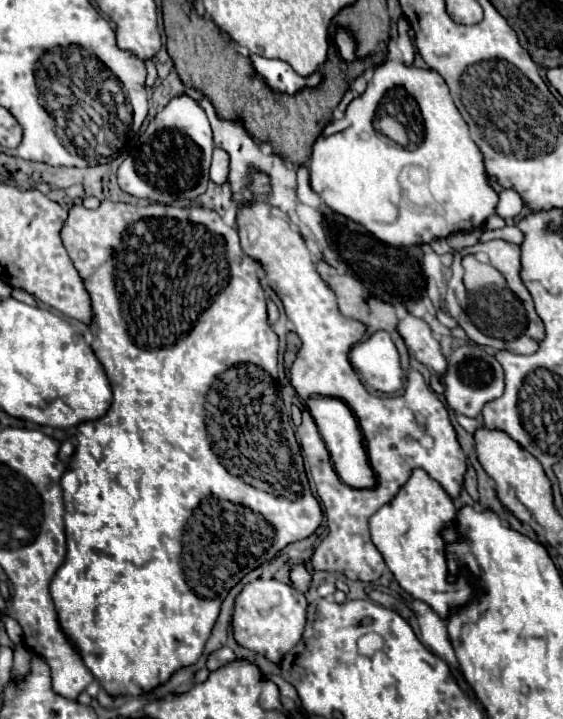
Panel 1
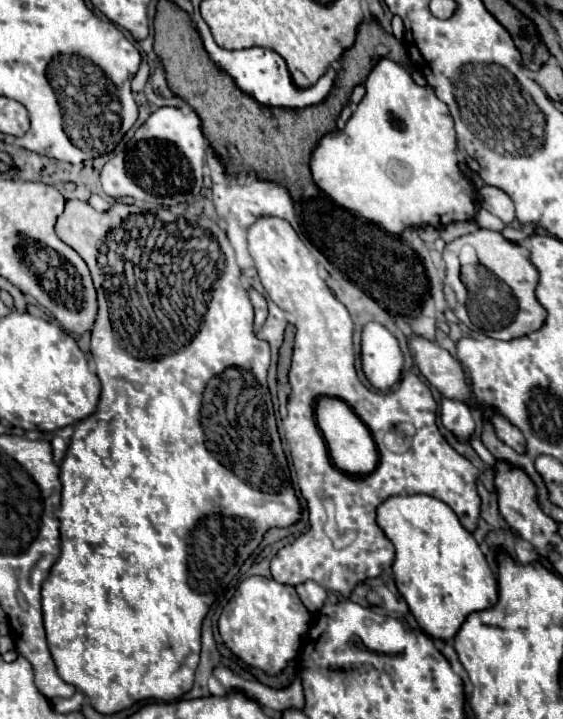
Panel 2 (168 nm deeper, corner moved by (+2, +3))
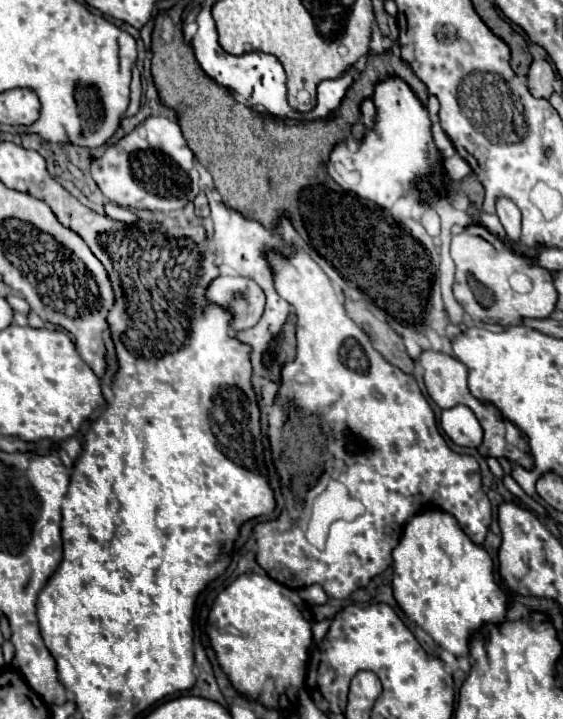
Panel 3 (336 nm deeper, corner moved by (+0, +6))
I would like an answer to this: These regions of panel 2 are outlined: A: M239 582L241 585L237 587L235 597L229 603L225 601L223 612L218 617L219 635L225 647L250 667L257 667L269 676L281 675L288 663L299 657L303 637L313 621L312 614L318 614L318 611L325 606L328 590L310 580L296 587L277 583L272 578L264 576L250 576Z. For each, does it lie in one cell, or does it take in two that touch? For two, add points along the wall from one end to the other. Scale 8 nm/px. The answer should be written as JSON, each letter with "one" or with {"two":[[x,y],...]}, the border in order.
{"A":{"two":[[296,587],[295,590],[302,604],[311,614]]}}

